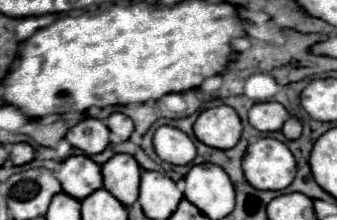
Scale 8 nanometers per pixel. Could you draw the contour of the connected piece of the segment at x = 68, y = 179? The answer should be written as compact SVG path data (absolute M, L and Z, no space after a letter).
M72 155L62 161L62 167L60 171L56 171L56 177L62 183L64 193L74 199L86 199L90 193L102 187L100 165L96 165L86 155Z

